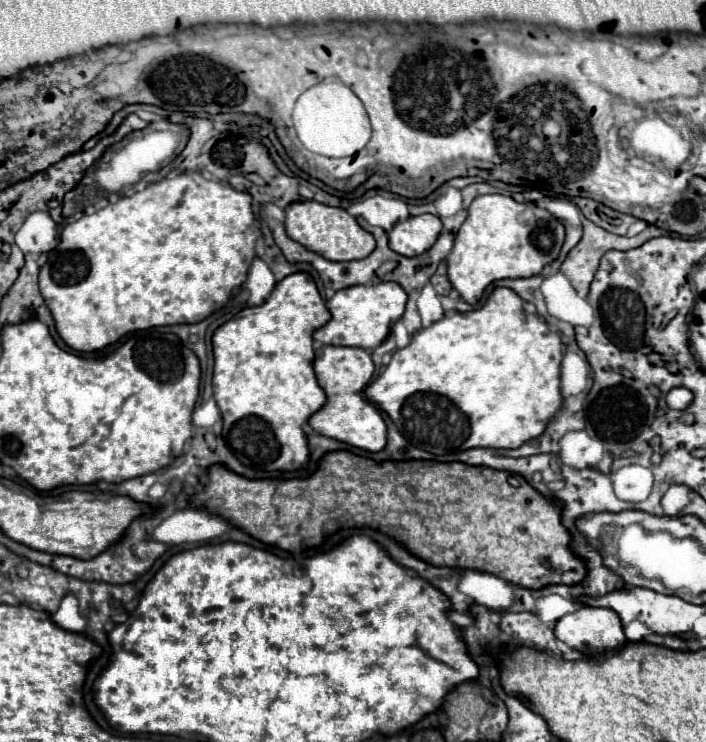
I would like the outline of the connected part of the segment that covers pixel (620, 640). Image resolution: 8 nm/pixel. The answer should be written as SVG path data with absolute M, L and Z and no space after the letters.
M579 607L575 613L563 615L555 625L555 637L587 657L601 655L603 651L617 651L627 643L623 635L623 625L617 613L611 609L601 609L601 607Z

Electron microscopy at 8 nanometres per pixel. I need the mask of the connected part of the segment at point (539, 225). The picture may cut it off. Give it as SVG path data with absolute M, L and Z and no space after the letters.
M481 195L477 197L471 207L465 223L461 225L453 249L447 257L449 267L449 281L453 289L457 289L459 297L471 305L475 305L485 289L499 279L515 279L515 277L533 277L539 275L547 265L551 265L561 251L561 245L565 241L565 227L559 219L555 219L549 211L537 207L535 203L517 203L511 197L505 195Z

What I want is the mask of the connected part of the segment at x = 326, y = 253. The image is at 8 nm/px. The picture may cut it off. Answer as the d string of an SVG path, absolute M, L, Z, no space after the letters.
M297 201L285 209L285 229L287 235L301 243L305 249L319 253L329 261L353 261L365 259L375 251L375 239L371 233L359 227L355 217L351 217L345 209L327 207L317 201Z

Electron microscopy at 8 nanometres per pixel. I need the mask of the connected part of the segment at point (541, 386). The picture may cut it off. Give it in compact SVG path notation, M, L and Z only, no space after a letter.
M497 287L493 289L493 293L489 295L487 303L477 309L477 311L469 311L469 313L453 313L443 317L441 321L433 323L431 327L419 331L413 335L411 343L403 349L397 349L391 357L391 363L385 367L385 371L365 389L365 395L371 403L379 405L397 425L397 429L401 431L401 435L415 447L425 449L433 455L445 455L445 453L461 453L473 447L491 447L491 449L517 449L523 443L537 439L545 427L555 419L555 415L559 413L561 405L563 405L563 395L561 395L561 387L559 387L559 379L561 379L561 359L563 359L563 343L559 333L551 331L549 325L537 317L535 313L525 311L525 301L507 287Z

